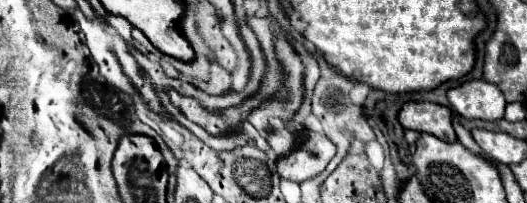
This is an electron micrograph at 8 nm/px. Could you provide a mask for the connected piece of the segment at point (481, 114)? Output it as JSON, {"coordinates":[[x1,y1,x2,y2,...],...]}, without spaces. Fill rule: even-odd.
{"coordinates":[[471,80,461,86,455,86,447,92,451,108,463,118,471,120,501,120,505,114,503,92,485,80]]}

